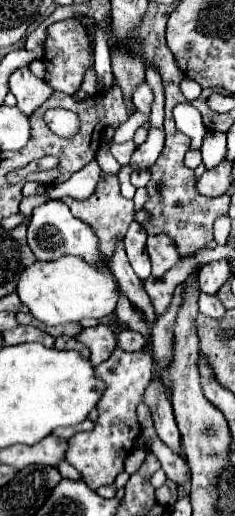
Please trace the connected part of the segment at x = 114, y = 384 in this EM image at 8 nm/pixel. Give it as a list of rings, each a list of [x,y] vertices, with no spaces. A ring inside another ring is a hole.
[[[116,348],[110,360],[106,360],[100,368],[96,366],[96,372],[106,384],[106,392],[98,402],[98,422],[92,432],[74,434],[68,440],[70,452],[66,454],[66,460],[82,474],[84,482],[92,490],[98,490],[98,486],[104,484],[114,484],[114,478],[124,470],[124,458],[134,448],[134,438],[140,436],[136,406],[142,402],[144,390],[152,378],[152,356],[146,352],[122,352]]]

